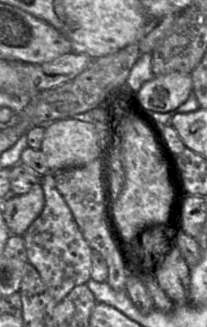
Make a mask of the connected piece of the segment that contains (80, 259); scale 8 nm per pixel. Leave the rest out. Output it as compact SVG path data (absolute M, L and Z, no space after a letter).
M54 173L41 176L45 204L41 214L23 235L28 262L35 267L50 295L63 300L76 286L91 279L92 249L84 239L72 212L56 188Z

